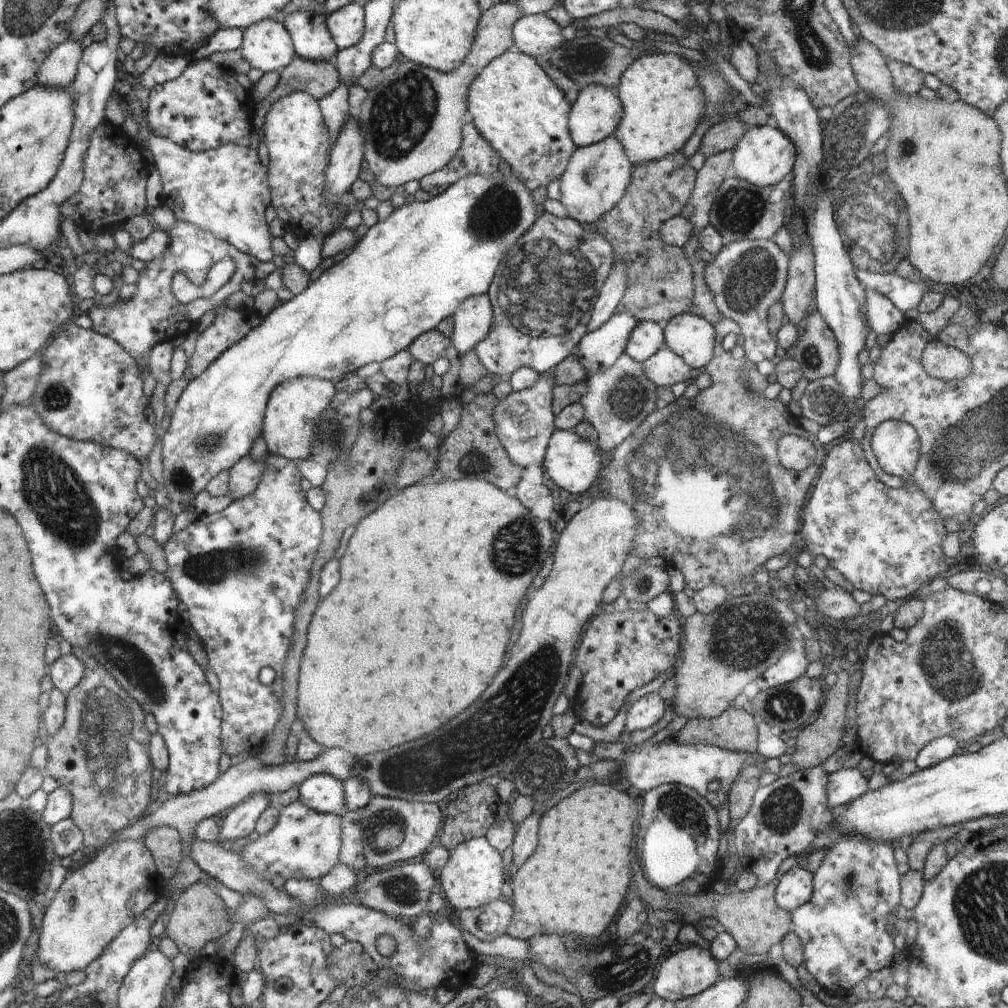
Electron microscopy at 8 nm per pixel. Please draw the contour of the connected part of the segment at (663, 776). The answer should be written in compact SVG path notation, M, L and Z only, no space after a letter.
M646 741L638 752L634 750L632 754L625 754L621 761L620 775L623 776L638 790L652 791L653 788L663 784L674 783L689 786L696 792L701 793L710 804L714 805L720 814L720 822L723 828L728 828L731 818L729 817L729 792L733 783L739 778L750 754L748 752L738 752L719 748L718 746L684 746L670 742L652 744Z

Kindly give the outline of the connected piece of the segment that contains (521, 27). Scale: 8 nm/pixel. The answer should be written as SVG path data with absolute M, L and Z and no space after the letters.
M545 14L524 15L513 27L514 45L521 53L542 56L562 47L560 26Z

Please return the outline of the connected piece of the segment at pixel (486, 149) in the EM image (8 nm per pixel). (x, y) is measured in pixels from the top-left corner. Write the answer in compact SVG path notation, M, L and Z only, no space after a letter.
M469 119L461 136L464 139L453 161L446 164L441 171L427 175L419 182L421 190L431 197L445 192L446 188L453 187L458 180L465 179L466 176L474 174L493 176L499 172L498 164L501 157Z

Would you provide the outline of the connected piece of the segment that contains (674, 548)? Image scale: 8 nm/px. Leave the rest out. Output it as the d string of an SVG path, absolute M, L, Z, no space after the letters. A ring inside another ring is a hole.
M733 152L706 157L704 166L698 172L697 187L694 188L692 199L682 212L682 217L690 220L692 224L692 234L683 250L688 263L692 263L693 280L697 288L696 299L689 311L704 317L717 332L716 356L704 369L704 372L710 375L712 384L691 401L684 401L680 397L669 407L655 410L621 447L614 450L615 460L610 460L604 472L604 480L608 484L607 495L628 505L638 520L630 553L642 559L665 559L669 565L682 571L686 586L694 591L713 584L730 589L745 583L748 574L756 574L756 568L770 558L787 552L794 555L796 522L800 520L800 510L806 499L806 492L812 489L822 473L827 456L823 445L817 441L817 436L803 430L798 418L780 399L767 400L758 390L746 392L744 380L755 389L766 386L768 382L767 378L758 372L757 366L748 362L741 344L729 352L722 346L724 338L730 333L742 340L741 328L736 321L725 318L717 308L713 293L705 282L707 262L700 258L698 250L701 248L700 232L709 225L709 213L716 192L726 179L726 172L733 165L732 158ZM785 435L797 435L814 444L817 451L815 463L807 470L794 472L780 465L777 445Z

